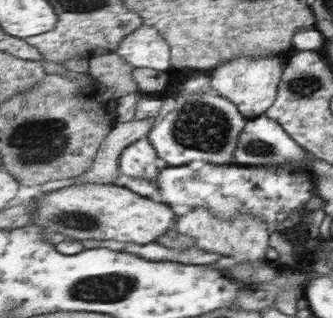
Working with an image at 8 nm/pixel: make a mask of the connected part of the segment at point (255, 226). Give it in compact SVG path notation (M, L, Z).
M202 207L191 209L184 216L179 217L176 230L185 236L194 238L194 246L209 254L221 254L221 256L229 256L229 258L245 256L245 262L249 263L261 263L261 260L265 258L267 238L269 238L265 223L260 219L249 216L236 220L219 219L212 214L212 211Z

